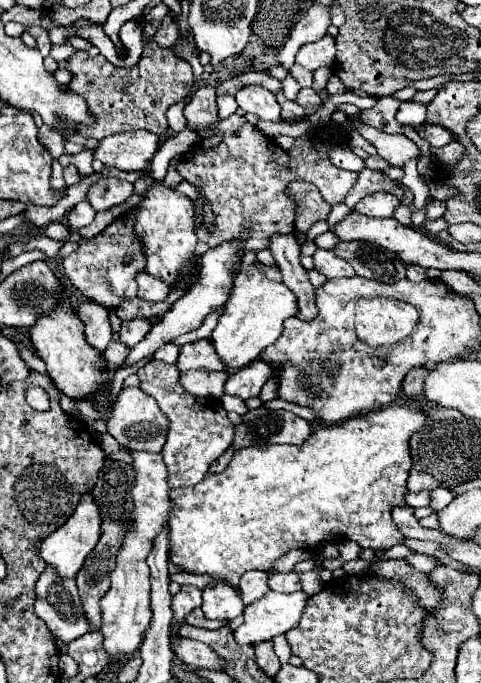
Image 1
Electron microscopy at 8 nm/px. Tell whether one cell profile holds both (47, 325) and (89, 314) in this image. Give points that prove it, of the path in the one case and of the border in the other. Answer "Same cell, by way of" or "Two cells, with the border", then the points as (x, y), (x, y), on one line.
Two cells, with the border (77, 310), (78, 316), (85, 327), (86, 342), (100, 352), (100, 354), (103, 354)

